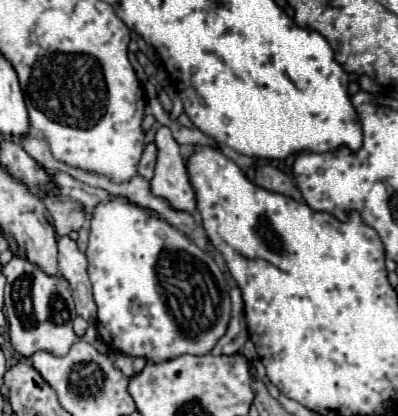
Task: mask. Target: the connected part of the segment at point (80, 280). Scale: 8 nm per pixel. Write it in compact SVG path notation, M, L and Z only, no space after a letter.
M59 237L59 273L71 287L77 315L81 315L89 323L95 323L97 307L91 297L87 259L85 253L77 249L77 243L71 237Z

